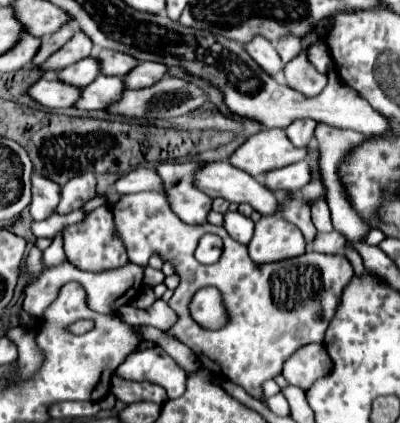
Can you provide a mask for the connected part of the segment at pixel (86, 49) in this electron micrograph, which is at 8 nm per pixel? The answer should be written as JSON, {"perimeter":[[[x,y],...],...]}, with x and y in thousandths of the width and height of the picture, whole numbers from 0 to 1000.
{"perimeter":[[[193,71],[188,85],[183,85],[153,118],[143,118],[138,128],[128,128],[128,137],[118,137],[113,151],[98,156],[98,165],[103,165],[103,170],[153,165],[153,161],[163,161],[163,156],[173,156],[173,151],[198,147],[203,137],[218,137],[223,123],[228,123],[228,113],[233,113],[228,95],[223,95],[203,71]]]}

